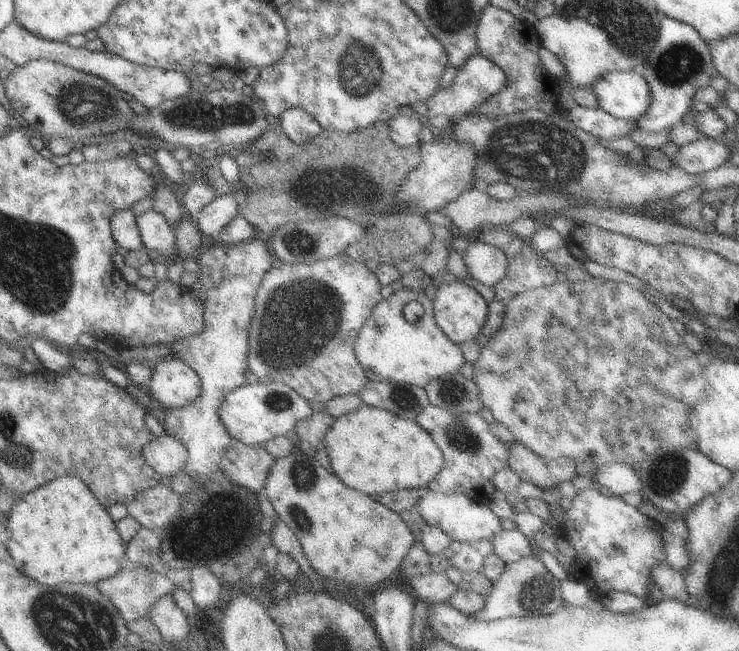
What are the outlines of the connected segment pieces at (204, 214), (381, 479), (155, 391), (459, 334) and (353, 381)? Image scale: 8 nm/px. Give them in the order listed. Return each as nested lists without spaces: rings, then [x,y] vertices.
[[[226,194],[216,197],[198,215],[196,226],[203,235],[217,235],[238,215],[238,206],[242,202],[239,194]]]
[[[363,405],[336,419],[326,434],[325,446],[331,465],[330,470],[342,485],[370,497],[405,489],[429,487],[429,484],[438,477],[443,466],[443,453],[440,448],[415,421],[402,419],[391,411],[371,405]]]
[[[171,356],[154,363],[150,383],[147,391],[166,408],[184,407],[201,394],[199,375],[188,364]]]
[[[461,281],[442,284],[432,290],[433,316],[436,325],[456,345],[473,342],[484,328],[488,315],[488,302],[473,287]]]
[[[345,253],[332,259],[318,260],[316,263],[310,265],[304,265],[301,263],[284,263],[282,266],[274,266],[274,268],[271,268],[271,270],[263,277],[261,288],[258,290],[255,299],[255,312],[251,321],[248,340],[249,373],[254,374],[254,376],[256,376],[256,378],[262,383],[274,383],[275,381],[278,383],[285,383],[310,403],[321,402],[326,404],[330,400],[341,395],[359,395],[364,389],[364,386],[369,382],[369,376],[358,363],[356,356],[354,356],[354,340],[356,340],[356,336],[360,333],[362,326],[364,326],[369,320],[373,309],[381,302],[381,286],[381,283],[377,280],[374,273],[370,272],[363,263],[353,260]]]

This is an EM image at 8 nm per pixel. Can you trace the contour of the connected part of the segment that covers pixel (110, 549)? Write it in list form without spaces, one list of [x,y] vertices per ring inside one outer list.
[[[58,478],[58,480],[52,480],[48,484],[44,484],[39,488],[36,488],[33,492],[26,494],[20,499],[18,504],[12,506],[12,512],[10,512],[10,518],[8,518],[8,525],[10,528],[10,539],[8,540],[7,552],[10,556],[10,561],[14,564],[15,568],[26,577],[38,582],[46,587],[58,587],[61,583],[75,583],[75,584],[88,584],[96,585],[98,582],[105,580],[106,578],[115,576],[126,564],[126,544],[121,540],[120,534],[116,529],[115,522],[108,515],[106,509],[104,509],[94,497],[94,494],[82,484],[82,480],[78,478]]]

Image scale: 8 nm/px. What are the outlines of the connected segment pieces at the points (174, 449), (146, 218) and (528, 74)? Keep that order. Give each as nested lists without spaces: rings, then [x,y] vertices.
[[[162,434],[146,444],[142,452],[145,462],[158,475],[172,477],[184,469],[188,459],[186,448],[174,438]]]
[[[148,210],[136,220],[142,245],[158,258],[170,258],[175,254],[175,230],[166,218],[156,210]]]
[[[489,5],[483,12],[477,29],[479,54],[494,62],[507,75],[507,89],[494,94],[485,104],[475,109],[474,115],[484,115],[487,119],[498,119],[519,111],[540,109],[545,114],[557,112],[561,93],[560,84],[551,75],[544,74],[539,58],[539,37],[536,30],[526,22],[518,20],[507,10]]]

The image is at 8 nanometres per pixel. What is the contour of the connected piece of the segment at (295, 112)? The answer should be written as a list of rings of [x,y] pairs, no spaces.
[[[302,108],[286,110],[280,117],[282,131],[296,145],[311,142],[323,132],[323,127]]]

